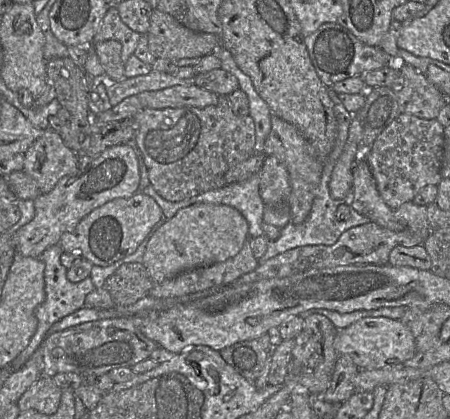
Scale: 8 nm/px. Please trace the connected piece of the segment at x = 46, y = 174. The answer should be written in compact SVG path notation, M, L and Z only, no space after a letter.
M50 126L23 157L22 171L35 180L41 194L49 193L62 178L80 171L77 153L67 148Z

